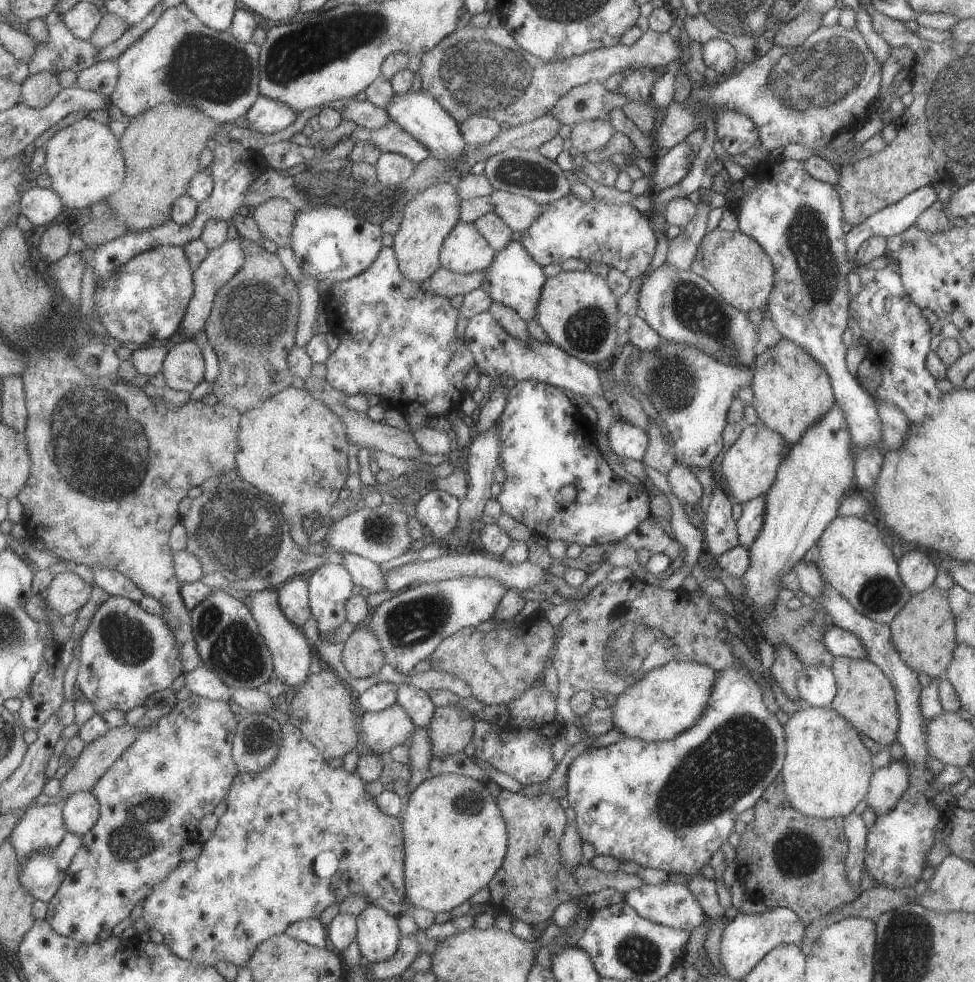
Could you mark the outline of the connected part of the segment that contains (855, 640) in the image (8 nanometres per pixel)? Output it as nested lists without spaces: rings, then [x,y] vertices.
[[[831,626],[824,632],[823,642],[825,648],[834,657],[849,657],[852,659],[865,659],[866,650],[859,637],[852,632]]]

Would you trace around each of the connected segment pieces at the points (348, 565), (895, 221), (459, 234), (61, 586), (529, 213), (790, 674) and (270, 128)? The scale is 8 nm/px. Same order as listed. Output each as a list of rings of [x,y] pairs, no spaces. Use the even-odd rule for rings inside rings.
[[[341,553],[339,555],[342,559],[340,565],[343,566],[347,572],[349,572],[349,576],[351,577],[353,584],[357,584],[363,588],[368,588],[371,593],[379,592],[380,590],[385,589],[384,576],[383,572],[380,570],[380,565],[353,553]]]
[[[927,185],[906,194],[900,201],[874,212],[861,224],[853,225],[845,233],[844,242],[850,261],[855,264],[856,250],[866,238],[887,238],[903,233],[908,226],[917,224],[919,215],[930,210],[935,202],[937,200],[933,187]]]
[[[458,222],[442,242],[439,268],[462,275],[485,271],[494,253],[473,223]]]
[[[67,571],[57,575],[47,589],[48,606],[61,616],[77,613],[89,600],[93,592],[93,582],[88,576]]]
[[[491,191],[486,201],[492,210],[512,230],[526,229],[540,213],[539,205],[527,197],[505,191]]]
[[[779,645],[774,649],[774,662],[769,669],[771,677],[783,694],[797,706],[798,690],[796,688],[796,676],[802,669],[802,662],[785,645]]]
[[[259,95],[253,105],[244,114],[246,128],[251,132],[273,134],[283,130],[295,120],[297,113],[284,104]]]

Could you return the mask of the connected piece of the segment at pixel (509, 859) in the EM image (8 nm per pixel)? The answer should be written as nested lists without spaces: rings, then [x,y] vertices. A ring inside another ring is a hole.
[[[500,789],[494,799],[507,831],[503,862],[486,884],[488,904],[494,913],[535,926],[543,920],[547,922],[559,903],[575,902],[583,907],[585,896],[575,877],[560,866],[559,839],[567,822],[559,799],[549,793],[527,797],[506,789]]]

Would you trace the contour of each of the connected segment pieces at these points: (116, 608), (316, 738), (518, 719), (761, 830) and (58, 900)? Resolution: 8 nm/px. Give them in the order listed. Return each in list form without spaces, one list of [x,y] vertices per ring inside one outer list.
[[[110,595],[94,613],[80,644],[81,665],[75,684],[102,715],[107,711],[128,713],[159,690],[169,694],[173,680],[185,673],[180,644],[171,625],[127,597]]]
[[[322,666],[318,673],[311,673],[293,692],[287,701],[289,722],[295,725],[300,733],[322,754],[323,758],[341,757],[347,751],[355,748],[358,736],[357,726],[354,723],[354,706],[349,695],[348,685],[329,668]]]
[[[544,685],[530,686],[516,700],[504,705],[485,705],[478,713],[472,714],[472,729],[474,732],[472,734],[472,743],[475,747],[473,756],[479,758],[479,760],[485,760],[499,772],[504,772],[507,776],[511,776],[521,786],[545,782],[557,764],[550,751],[551,743],[557,739],[553,736],[555,734],[555,728],[553,728],[555,714],[557,714],[556,701],[547,692]]]
[[[780,774],[767,786],[752,808],[753,819],[745,825],[740,835],[740,841],[734,848],[736,855],[733,860],[736,864],[736,878],[745,884],[747,899],[762,902],[768,908],[787,907],[797,914],[805,926],[813,919],[853,902],[857,894],[847,880],[844,867],[848,840],[842,827],[843,817],[818,819],[795,810],[787,800]]]
[[[193,694],[191,697],[185,700],[173,701],[172,711],[163,718],[160,718],[157,723],[151,727],[142,729],[142,731],[136,736],[135,742],[123,753],[123,756],[113,763],[113,766],[108,768],[105,776],[99,779],[99,782],[95,785],[92,793],[99,799],[102,811],[100,812],[99,820],[94,826],[94,829],[90,833],[84,836],[84,843],[79,852],[73,858],[73,862],[68,870],[67,878],[63,881],[58,893],[50,900],[50,907],[46,920],[50,922],[60,935],[74,938],[82,943],[98,943],[107,940],[111,935],[111,930],[123,922],[125,918],[131,916],[133,908],[141,902],[146,900],[147,895],[151,889],[154,889],[158,882],[165,881],[171,871],[174,871],[182,862],[181,848],[185,844],[193,843],[197,841],[195,836],[195,826],[197,826],[197,820],[205,814],[211,814],[211,808],[215,808],[221,800],[226,797],[227,791],[231,786],[233,777],[237,776],[238,767],[232,761],[232,740],[236,731],[235,716],[229,709],[229,706],[225,701],[214,701],[199,695]]]

